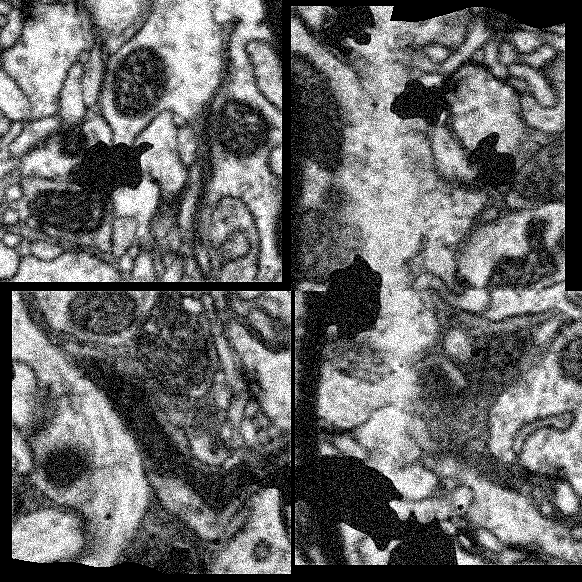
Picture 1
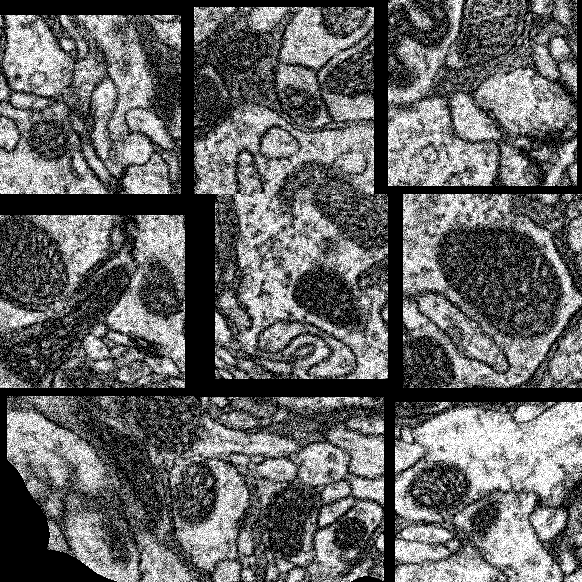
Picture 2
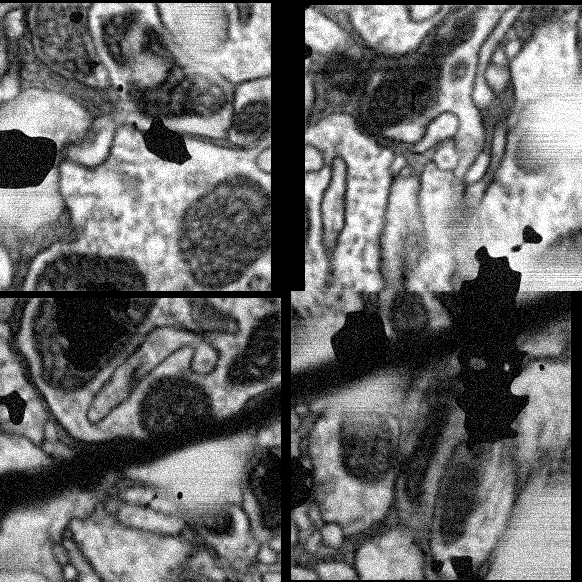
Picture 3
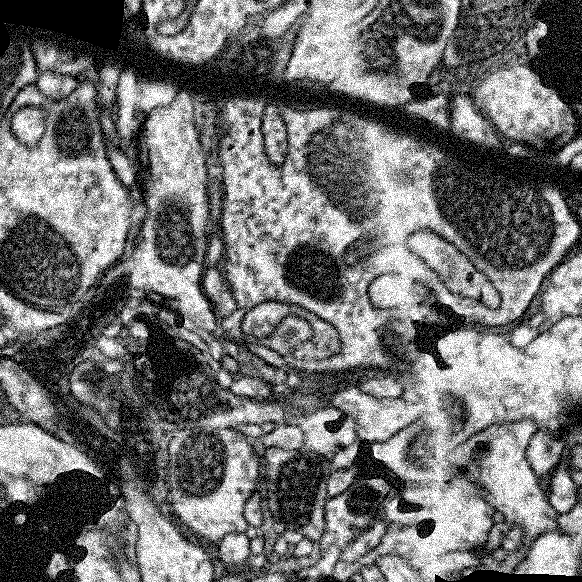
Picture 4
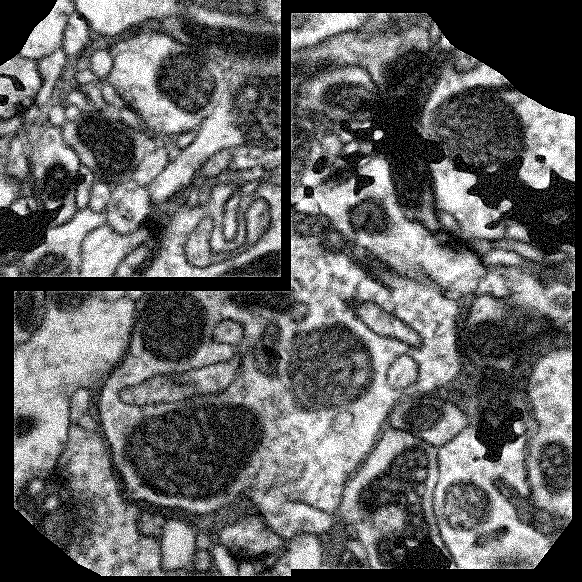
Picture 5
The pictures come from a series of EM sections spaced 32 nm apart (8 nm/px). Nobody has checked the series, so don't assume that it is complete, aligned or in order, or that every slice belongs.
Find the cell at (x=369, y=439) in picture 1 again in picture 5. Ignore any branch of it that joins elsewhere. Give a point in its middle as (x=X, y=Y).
(x=491, y=286)

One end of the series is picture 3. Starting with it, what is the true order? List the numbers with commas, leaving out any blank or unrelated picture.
3, 5, 2, 4, 1

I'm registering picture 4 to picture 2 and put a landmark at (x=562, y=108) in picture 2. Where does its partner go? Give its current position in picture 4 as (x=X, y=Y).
(x=558, y=109)

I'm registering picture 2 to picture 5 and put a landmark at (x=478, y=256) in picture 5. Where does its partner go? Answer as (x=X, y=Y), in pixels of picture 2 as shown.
(x=121, y=181)

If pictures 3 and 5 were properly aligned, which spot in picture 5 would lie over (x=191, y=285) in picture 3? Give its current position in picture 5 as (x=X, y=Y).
(x=281, y=374)

